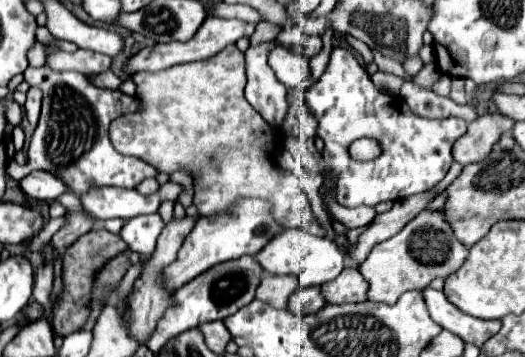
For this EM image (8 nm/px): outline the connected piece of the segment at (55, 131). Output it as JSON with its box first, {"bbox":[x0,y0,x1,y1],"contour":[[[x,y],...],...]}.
{"bbox":[24,65,158,195],"contour":[[[48,65],[40,69],[28,67],[24,77],[28,85],[34,85],[44,93],[42,115],[34,133],[36,137],[32,135],[32,143],[28,149],[28,171],[42,169],[58,173],[58,177],[68,181],[70,189],[76,195],[82,193],[82,189],[88,189],[90,185],[136,189],[148,177],[148,173],[150,179],[158,175],[158,169],[154,169],[146,161],[118,153],[108,139],[108,125],[116,117],[142,109],[138,97],[124,95],[122,91],[100,89],[78,71],[54,71]]]}

